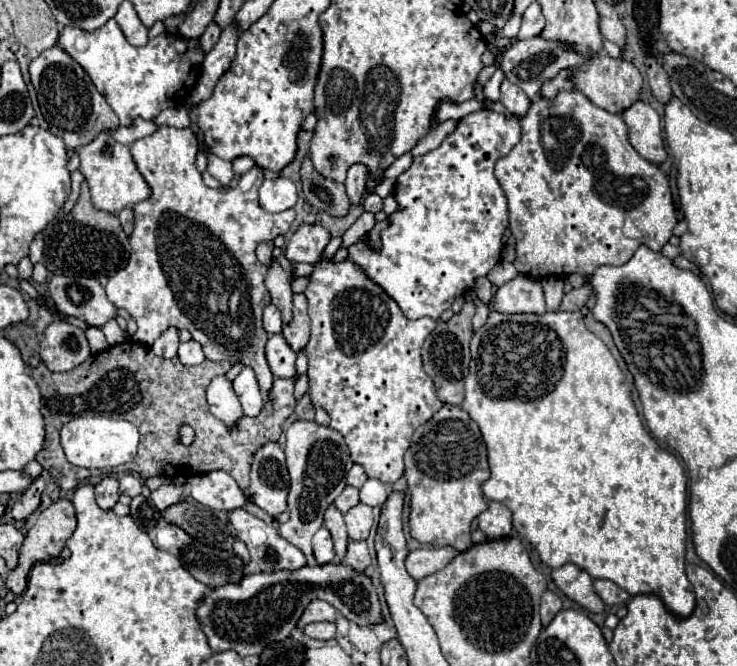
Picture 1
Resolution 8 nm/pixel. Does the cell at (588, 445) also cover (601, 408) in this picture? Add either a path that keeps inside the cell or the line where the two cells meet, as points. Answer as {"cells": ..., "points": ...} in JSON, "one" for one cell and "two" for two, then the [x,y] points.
{"cells":"one","points":[[593,427]]}

